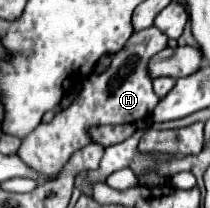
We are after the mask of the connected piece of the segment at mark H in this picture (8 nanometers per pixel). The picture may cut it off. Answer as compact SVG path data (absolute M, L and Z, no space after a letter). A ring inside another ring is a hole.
M154 26L132 34L122 52L116 52L112 56L112 62L106 72L90 74L84 80L80 94L74 98L74 104L56 114L52 122L40 124L32 134L22 140L18 156L40 174L54 174L64 168L64 164L72 158L74 152L92 142L90 128L104 124L138 124L142 120L148 120L148 116L152 116L154 108L160 102L160 98L152 90L148 62L164 48L168 48L168 38Z

